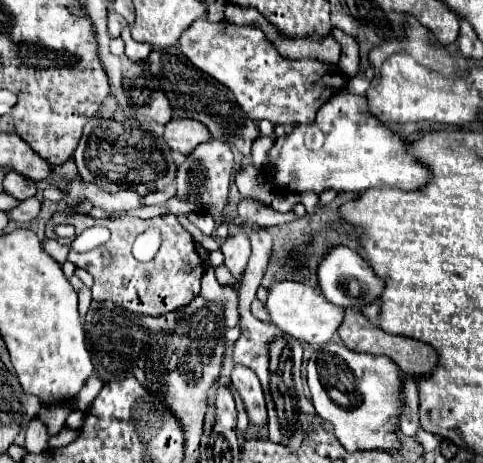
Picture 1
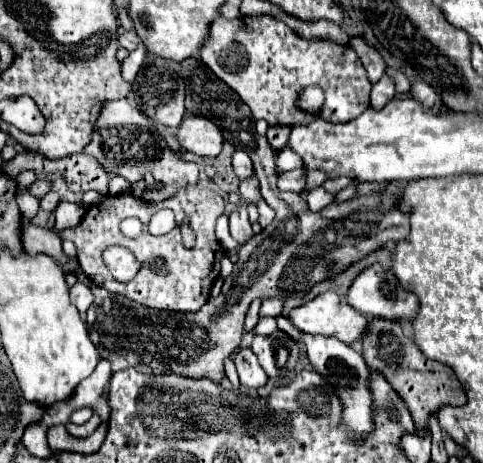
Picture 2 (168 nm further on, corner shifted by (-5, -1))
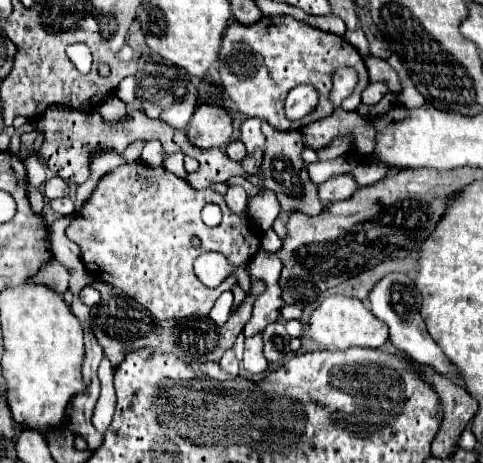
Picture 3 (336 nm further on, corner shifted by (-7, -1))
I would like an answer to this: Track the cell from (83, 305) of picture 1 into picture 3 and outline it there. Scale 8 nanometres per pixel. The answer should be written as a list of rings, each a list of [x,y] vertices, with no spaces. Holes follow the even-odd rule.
[[[87,286],[81,290],[81,302],[89,307],[93,307],[101,302],[101,295],[93,286]]]

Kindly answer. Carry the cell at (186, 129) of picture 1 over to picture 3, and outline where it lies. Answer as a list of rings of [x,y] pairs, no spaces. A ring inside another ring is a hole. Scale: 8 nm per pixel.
[[[203,104],[195,110],[187,138],[199,148],[225,148],[233,134],[233,118],[219,104]]]

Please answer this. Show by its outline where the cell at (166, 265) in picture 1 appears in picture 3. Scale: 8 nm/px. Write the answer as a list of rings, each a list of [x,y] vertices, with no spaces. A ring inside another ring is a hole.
[[[129,162],[123,166],[117,166],[117,168],[109,170],[105,176],[101,176],[101,180],[93,188],[93,192],[89,194],[89,198],[85,200],[81,210],[77,210],[73,214],[71,224],[67,226],[67,236],[79,244],[87,272],[95,280],[111,284],[111,286],[119,288],[121,292],[125,292],[127,296],[135,298],[155,318],[171,320],[171,318],[187,318],[187,316],[209,316],[209,310],[213,308],[217,296],[225,290],[233,290],[233,286],[237,284],[237,276],[231,274],[221,284],[221,288],[207,288],[193,274],[193,260],[199,254],[213,252],[213,250],[225,254],[233,266],[249,264],[255,258],[255,254],[261,248],[261,232],[257,226],[253,226],[249,222],[249,212],[247,212],[249,202],[251,202],[251,196],[247,200],[247,208],[243,212],[235,214],[225,206],[223,196],[219,192],[215,192],[213,188],[195,190],[187,184],[187,180],[177,178],[175,174],[167,172],[163,166],[151,168],[143,162]],[[205,204],[223,206],[221,226],[209,228],[203,224],[201,210]],[[191,238],[199,238],[201,244],[193,246]]]

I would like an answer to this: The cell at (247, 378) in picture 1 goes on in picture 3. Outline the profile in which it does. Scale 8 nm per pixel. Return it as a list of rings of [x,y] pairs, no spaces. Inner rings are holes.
[[[257,332],[255,336],[245,340],[245,356],[243,356],[243,368],[249,374],[261,374],[269,368],[267,358],[263,356],[263,332]]]

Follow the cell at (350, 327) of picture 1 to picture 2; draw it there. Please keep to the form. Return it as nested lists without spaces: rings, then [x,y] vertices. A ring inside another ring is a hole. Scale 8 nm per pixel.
[[[373,318],[369,320],[369,330],[361,336],[361,354],[371,370],[377,370],[385,376],[385,380],[393,386],[393,390],[405,400],[409,406],[409,412],[415,420],[415,426],[421,426],[421,430],[427,428],[427,418],[431,412],[437,412],[443,404],[465,404],[465,392],[461,390],[461,384],[455,376],[455,372],[437,360],[429,360],[417,346],[403,334],[401,328],[395,326],[391,320]]]

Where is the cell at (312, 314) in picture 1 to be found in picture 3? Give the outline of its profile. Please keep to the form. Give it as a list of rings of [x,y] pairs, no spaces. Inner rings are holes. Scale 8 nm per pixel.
[[[333,294],[325,298],[323,304],[311,314],[311,324],[307,330],[315,342],[329,346],[331,350],[349,350],[353,346],[381,348],[389,340],[387,326],[379,322],[369,308],[361,300],[343,294]]]

